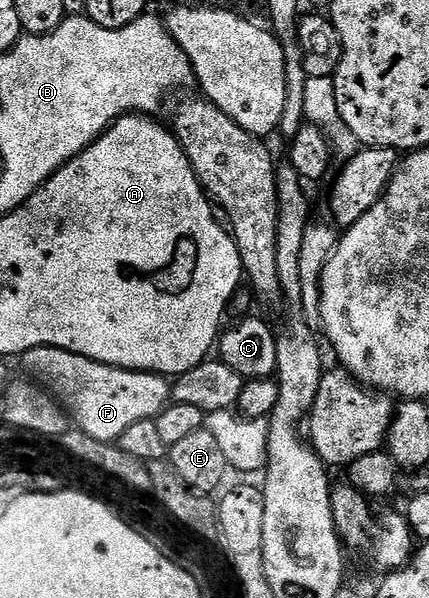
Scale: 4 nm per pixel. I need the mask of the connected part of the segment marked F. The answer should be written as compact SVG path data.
M35 347L34 349L25 351L23 355L19 356L18 363L21 363L21 365L24 366L25 373L29 375L25 376L27 376L33 384L39 385L43 388L43 390L55 396L61 408L66 409L67 414L74 420L75 426L76 423L80 426L77 428L79 428L83 434L87 435L90 439L97 439L100 443L116 443L122 437L122 433L126 433L126 429L130 429L132 425L138 425L138 421L155 419L156 416L159 415L170 402L170 383L165 376L153 375L147 371L126 371L123 367L111 367L105 363L99 363L93 359L87 359L81 355L75 355L74 353L70 353L61 347Z

